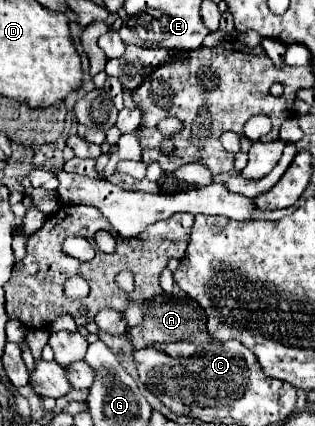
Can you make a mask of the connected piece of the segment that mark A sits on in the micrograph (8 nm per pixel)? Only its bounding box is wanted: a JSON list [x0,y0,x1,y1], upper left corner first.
[127,295,209,349]

